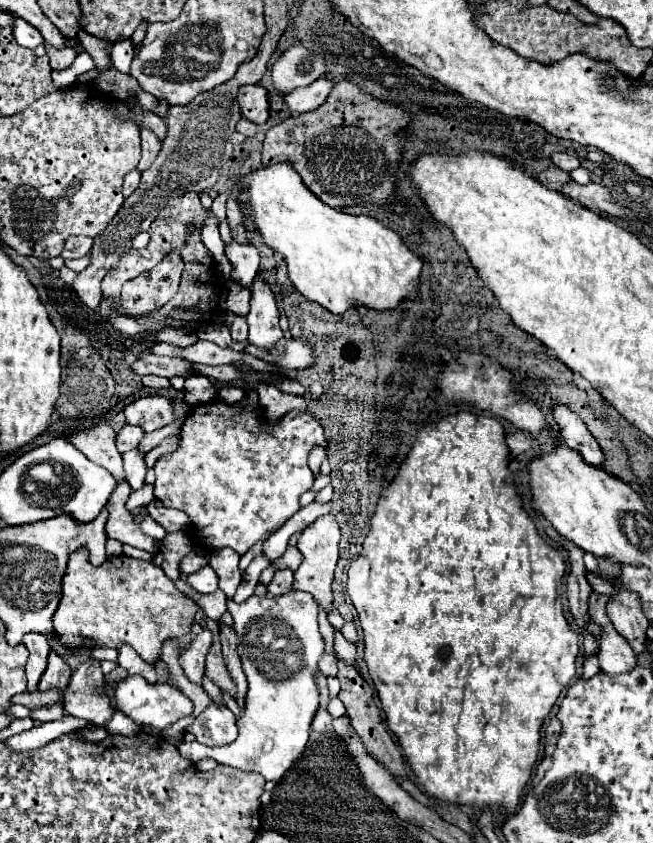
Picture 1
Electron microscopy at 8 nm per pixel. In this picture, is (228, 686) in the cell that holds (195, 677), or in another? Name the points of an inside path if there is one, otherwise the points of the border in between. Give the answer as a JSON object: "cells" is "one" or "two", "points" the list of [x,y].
{"cells":"two","points":[[204,627],[209,629],[213,636],[213,644],[206,658],[206,675]]}

